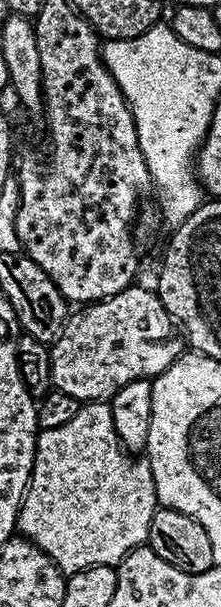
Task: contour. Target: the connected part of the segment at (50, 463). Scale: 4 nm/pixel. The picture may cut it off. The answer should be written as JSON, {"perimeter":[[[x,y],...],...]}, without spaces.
{"perimeter":[[[88,401],[81,406],[80,411],[67,425],[58,425],[58,429],[46,429],[40,431],[36,437],[36,452],[34,453],[34,465],[32,476],[28,479],[28,490],[24,492],[24,502],[20,505],[20,518],[18,531],[23,538],[29,539],[42,553],[46,553],[56,563],[56,568],[61,573],[81,571],[87,567],[110,567],[119,564],[121,559],[128,556],[128,552],[141,546],[148,538],[150,521],[157,509],[156,490],[154,489],[154,477],[147,458],[133,457],[124,450],[120,444],[118,433],[114,429],[114,417],[112,405],[108,401]]]}

